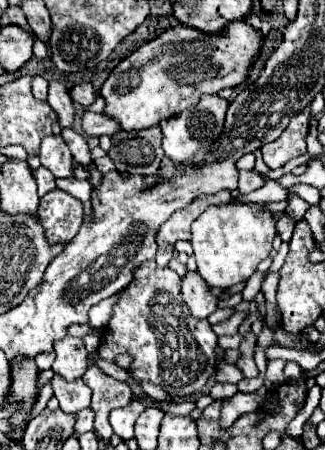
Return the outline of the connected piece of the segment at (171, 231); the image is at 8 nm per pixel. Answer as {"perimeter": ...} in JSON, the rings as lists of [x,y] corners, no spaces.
{"perimeter":[[[227,192],[215,194],[215,196],[201,196],[197,198],[193,204],[189,204],[185,210],[179,210],[177,214],[173,214],[159,230],[157,234],[157,244],[159,248],[165,246],[173,246],[179,240],[189,240],[191,238],[191,224],[193,220],[211,204],[225,204],[227,202]]]}

